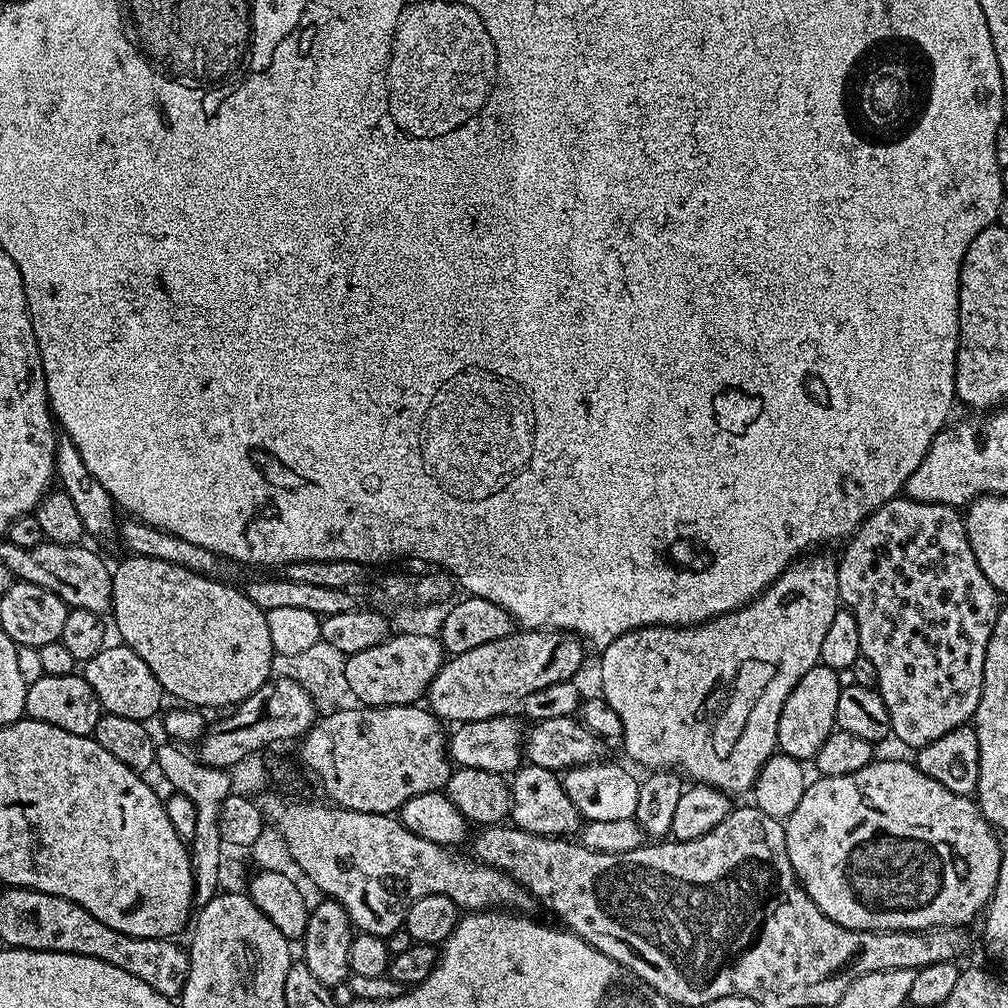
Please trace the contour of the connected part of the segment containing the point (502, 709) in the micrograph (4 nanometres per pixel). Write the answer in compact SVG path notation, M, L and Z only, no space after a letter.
M513 630L506 638L498 638L498 642L486 642L486 646L474 646L474 650L466 650L466 654L445 659L426 693L427 707L444 722L489 720L509 715L519 709L534 690L572 680L584 664L584 648L585 641L575 632Z

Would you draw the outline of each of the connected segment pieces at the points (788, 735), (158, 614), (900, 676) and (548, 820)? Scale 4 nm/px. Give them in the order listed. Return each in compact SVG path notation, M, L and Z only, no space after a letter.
M818 663L790 690L786 702L782 706L782 714L778 718L778 734L776 746L781 753L801 762L811 761L822 750L822 742L836 728L836 711L838 710L838 694L842 687L841 673L835 668L828 668Z
M135 554L127 558L112 572L110 616L116 619L116 628L124 639L121 641L150 666L169 697L177 696L177 701L200 710L227 709L250 698L273 675L274 651L265 611L250 602L244 591L158 558Z
M897 498L886 502L877 512L871 512L864 523L856 529L854 535L847 541L849 544L844 557L839 557L836 565L841 605L852 612L858 622L860 655L870 658L870 662L874 662L874 670L878 670L876 688L882 702L886 702L886 710L890 714L891 735L897 736L902 743L909 744L912 750L926 747L930 742L942 738L942 734L950 734L950 730L965 727L975 717L976 707L982 694L986 650L992 637L992 628L996 625L998 611L996 587L986 578L986 574L982 574L974 558L974 550L970 550L964 516L956 512L959 511L950 504L927 504L907 498Z
M525 763L516 769L510 780L512 790L512 811L510 820L523 832L533 832L536 836L568 838L579 833L582 827L580 811L570 802L563 779L553 769Z

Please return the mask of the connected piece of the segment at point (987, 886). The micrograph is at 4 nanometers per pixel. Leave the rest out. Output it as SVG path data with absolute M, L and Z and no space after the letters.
M873 759L862 770L845 776L820 776L807 785L802 800L790 813L784 824L786 834L786 850L790 854L790 866L794 866L794 874L800 880L806 894L834 922L843 928L855 928L858 932L927 932L929 928L959 928L979 917L987 909L1000 869L1001 837L997 829L989 824L988 819L980 812L980 805L971 795L963 796L954 790L946 790L942 782L934 782L915 763L904 760Z

